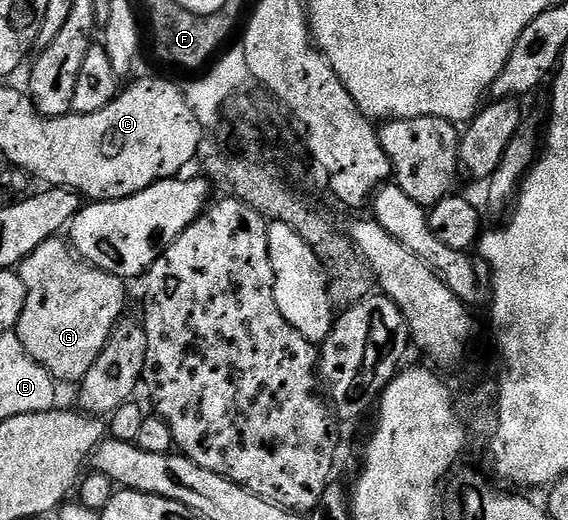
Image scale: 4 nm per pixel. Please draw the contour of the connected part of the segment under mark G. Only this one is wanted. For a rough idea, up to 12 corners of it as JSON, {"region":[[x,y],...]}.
{"region":[[60,238],[19,265],[16,333],[57,382],[94,366],[124,284]]}

